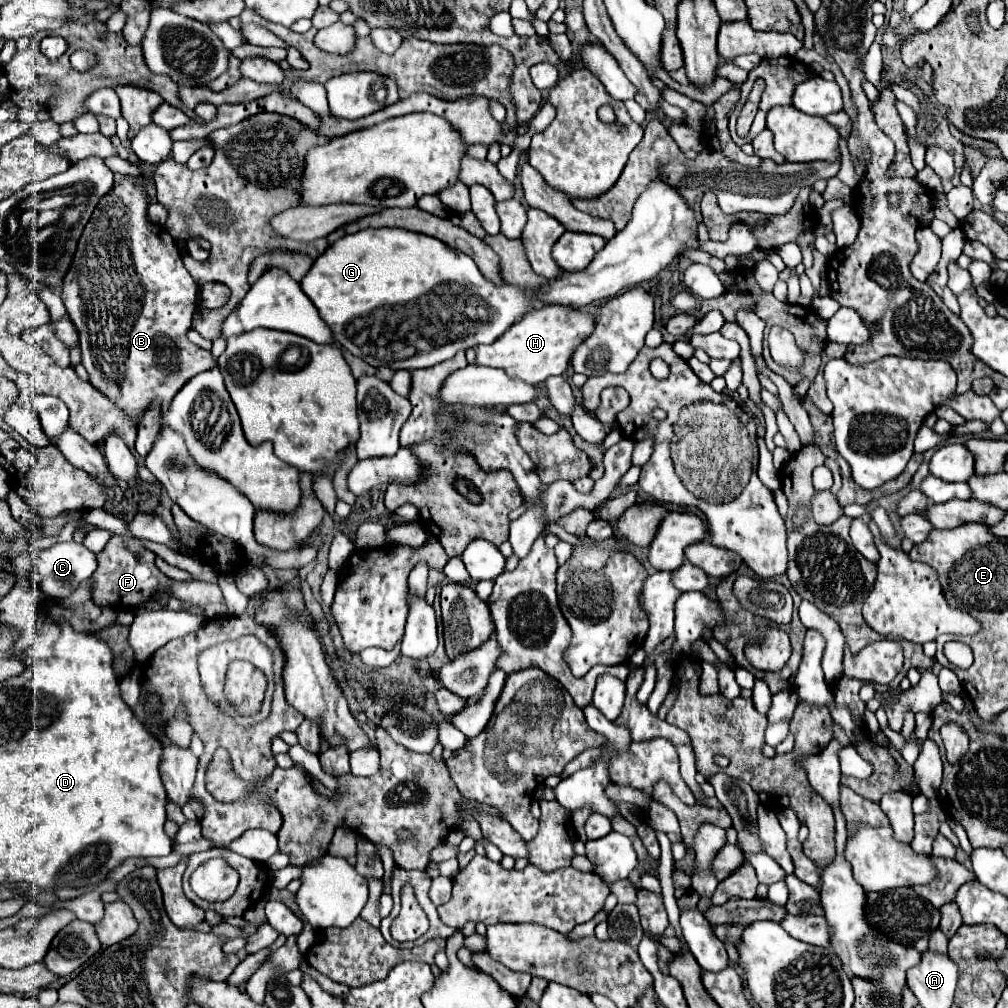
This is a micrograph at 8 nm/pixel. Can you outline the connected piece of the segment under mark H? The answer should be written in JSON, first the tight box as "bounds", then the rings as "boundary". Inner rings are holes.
{"bounds":[476,305,596,385],"boundary":[[[544,305],[540,309],[528,311],[520,321],[514,323],[502,337],[490,345],[476,347],[478,365],[506,369],[510,377],[530,381],[532,385],[544,383],[552,375],[562,375],[568,367],[568,361],[574,349],[592,335],[596,319],[592,313],[566,307],[566,305]]]}

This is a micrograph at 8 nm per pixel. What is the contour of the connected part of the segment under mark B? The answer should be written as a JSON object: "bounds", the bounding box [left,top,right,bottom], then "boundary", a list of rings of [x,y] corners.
{"bounds":[62,177,216,427],"boundary":[[[130,177],[116,183],[86,223],[62,285],[62,301],[70,321],[78,329],[82,365],[88,371],[88,381],[124,411],[136,427],[152,401],[160,403],[162,415],[170,407],[174,395],[194,375],[216,365],[210,351],[196,347],[186,337],[192,327],[192,315],[198,307],[198,285],[186,271],[174,239],[158,233],[148,221],[146,209],[148,195],[142,185],[134,183]]]}

